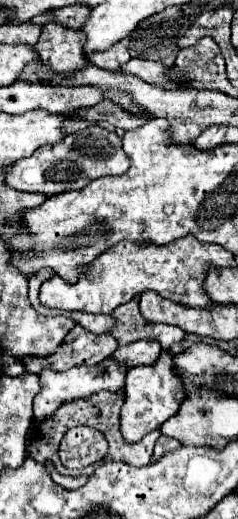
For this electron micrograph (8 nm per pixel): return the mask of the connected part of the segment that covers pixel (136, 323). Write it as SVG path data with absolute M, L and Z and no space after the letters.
M139 299L119 305L113 311L113 319L115 327L111 329L111 335L117 339L119 345L127 345L139 339L155 339L161 343L163 349L169 349L173 343L179 343L185 335L179 327L145 321L139 311Z

